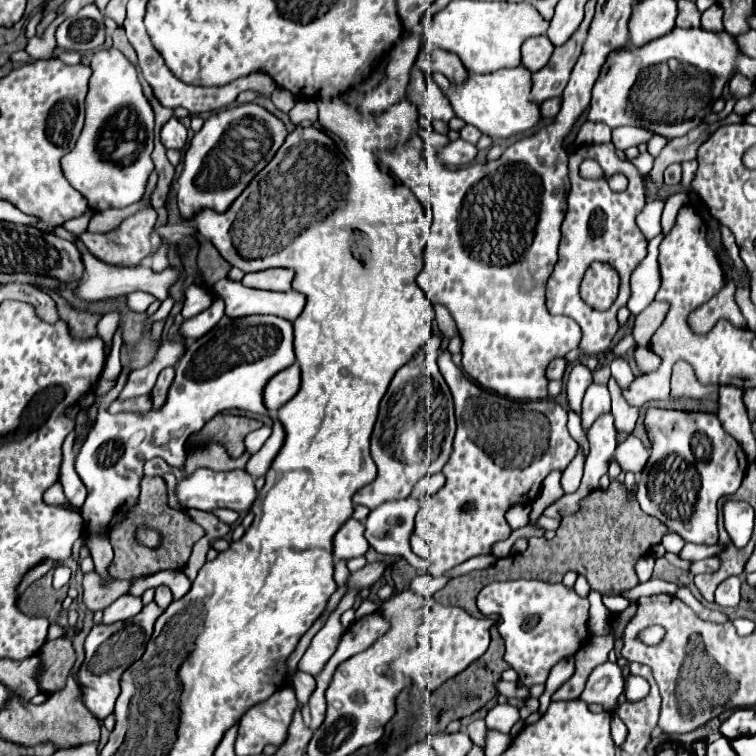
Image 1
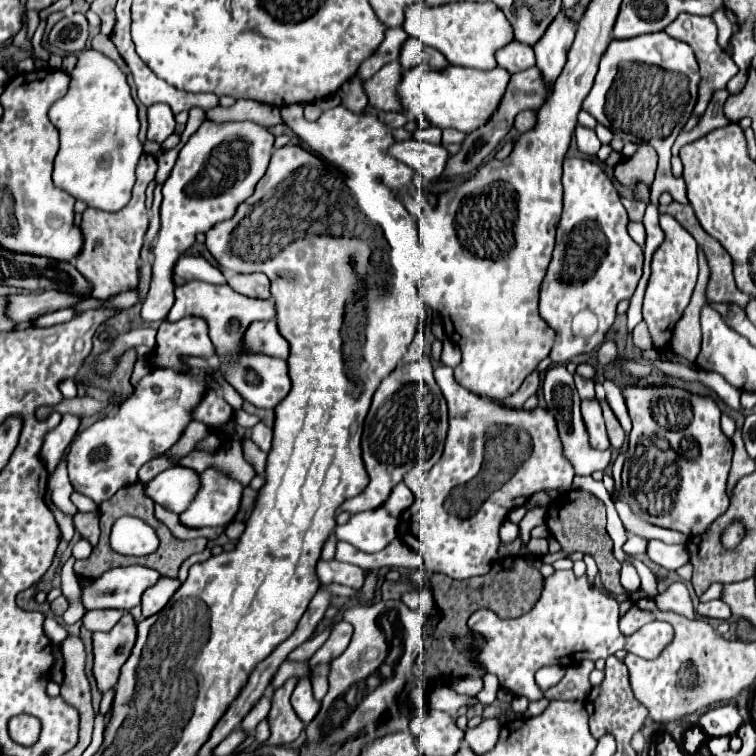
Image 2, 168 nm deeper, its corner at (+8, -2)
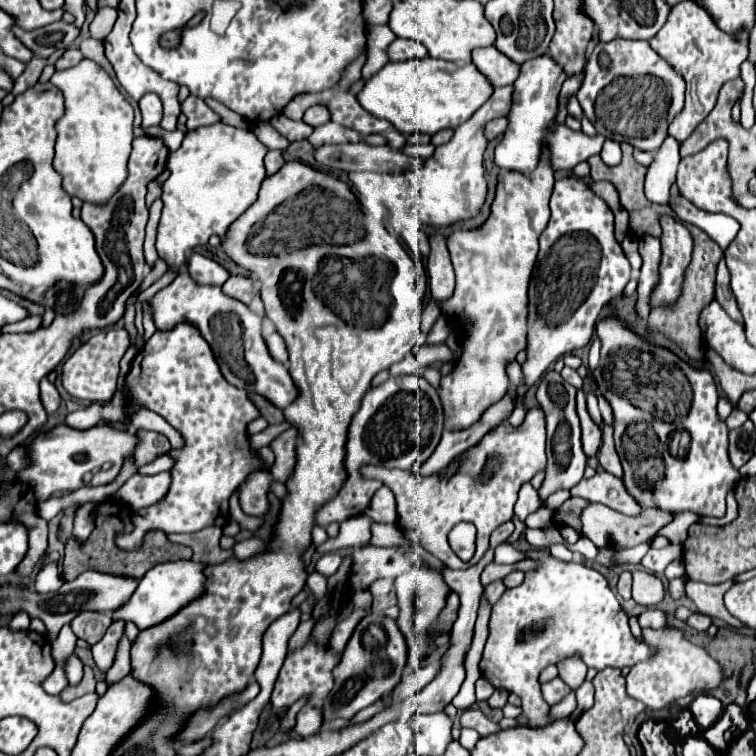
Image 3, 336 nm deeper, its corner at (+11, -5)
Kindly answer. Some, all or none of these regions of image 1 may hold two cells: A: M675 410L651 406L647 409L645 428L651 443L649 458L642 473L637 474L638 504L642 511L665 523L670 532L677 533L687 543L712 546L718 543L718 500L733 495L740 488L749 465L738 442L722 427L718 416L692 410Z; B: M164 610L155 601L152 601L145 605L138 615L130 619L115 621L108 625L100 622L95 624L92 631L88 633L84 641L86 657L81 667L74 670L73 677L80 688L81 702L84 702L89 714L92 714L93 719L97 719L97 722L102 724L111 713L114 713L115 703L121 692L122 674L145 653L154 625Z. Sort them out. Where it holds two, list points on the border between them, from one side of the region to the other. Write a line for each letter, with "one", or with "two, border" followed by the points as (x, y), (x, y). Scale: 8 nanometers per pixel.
A: one
B: one

